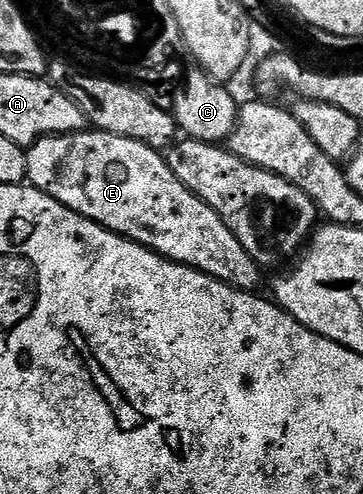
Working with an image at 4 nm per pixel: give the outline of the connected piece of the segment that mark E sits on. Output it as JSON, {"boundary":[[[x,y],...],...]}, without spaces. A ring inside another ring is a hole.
{"boundary":[[[86,130],[84,132],[74,132],[72,136],[44,136],[42,140],[36,140],[33,144],[28,145],[25,157],[27,158],[28,183],[32,187],[38,188],[40,192],[46,192],[48,196],[55,198],[72,212],[78,212],[83,218],[93,220],[96,224],[102,224],[107,230],[118,232],[120,236],[126,236],[128,240],[134,240],[135,243],[141,244],[144,248],[150,248],[152,252],[158,252],[167,260],[174,260],[177,264],[185,264],[188,268],[194,268],[197,272],[207,274],[219,282],[230,284],[232,288],[239,288],[243,292],[252,293],[256,293],[260,289],[257,287],[260,286],[261,275],[263,275],[261,265],[254,262],[251,254],[247,254],[247,250],[243,250],[243,246],[239,246],[239,238],[235,238],[235,234],[231,234],[231,230],[227,230],[223,218],[219,218],[219,214],[215,214],[215,210],[211,210],[211,206],[207,206],[194,192],[187,190],[187,186],[183,186],[183,182],[179,182],[179,178],[175,178],[175,174],[171,174],[168,159],[158,149],[149,148],[143,142],[123,138],[119,134],[111,134],[100,130]]]}

